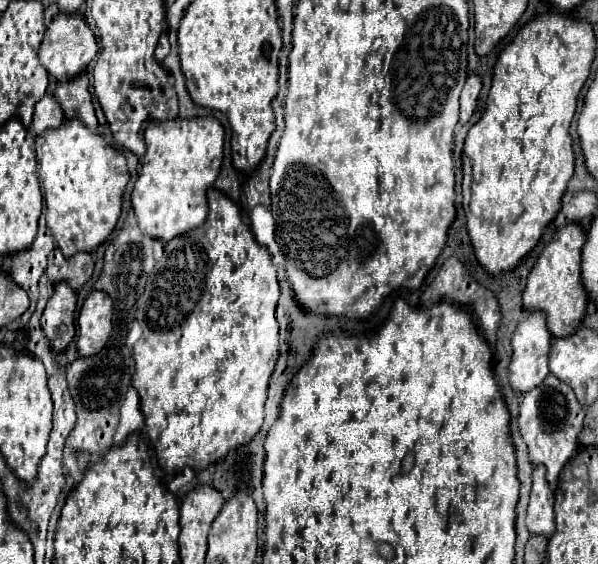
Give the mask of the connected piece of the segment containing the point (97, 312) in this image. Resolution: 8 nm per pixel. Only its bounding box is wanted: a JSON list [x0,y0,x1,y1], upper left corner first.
[76,290,112,358]

